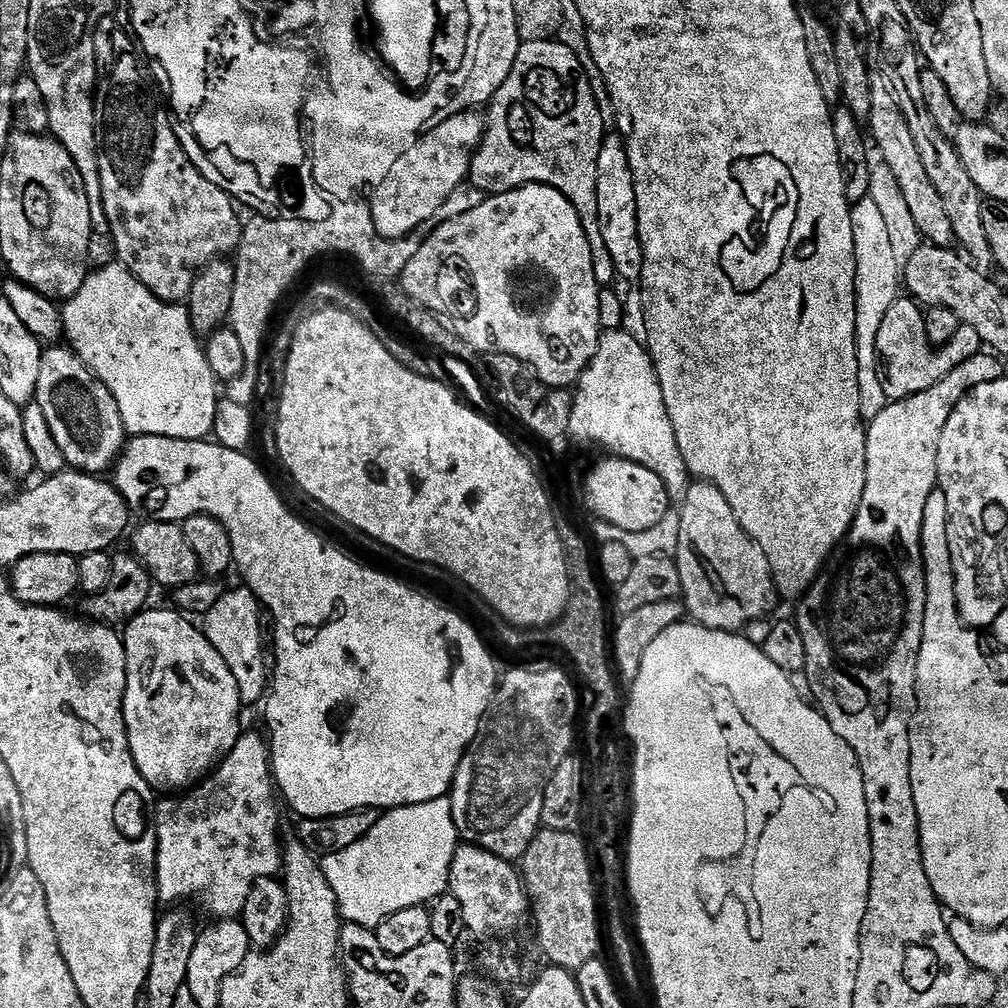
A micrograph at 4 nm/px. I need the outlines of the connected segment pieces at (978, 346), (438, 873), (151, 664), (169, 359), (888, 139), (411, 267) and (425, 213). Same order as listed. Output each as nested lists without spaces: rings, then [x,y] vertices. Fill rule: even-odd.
[[[898,298],[894,306],[886,314],[882,327],[878,329],[876,355],[880,370],[882,390],[886,390],[889,401],[910,398],[914,394],[922,394],[922,390],[930,390],[937,382],[942,382],[954,366],[962,366],[969,358],[974,358],[982,350],[982,342],[978,338],[978,330],[974,326],[961,324],[958,334],[950,338],[950,342],[934,345],[926,336],[925,309],[911,298]]]
[[[448,796],[387,809],[380,820],[374,822],[370,834],[358,838],[354,846],[346,846],[346,850],[330,852],[323,857],[326,882],[330,882],[330,890],[334,890],[341,917],[347,923],[374,930],[383,920],[390,918],[390,914],[398,914],[398,910],[431,905],[449,891],[450,866],[461,843],[460,831],[454,826],[452,817],[452,802]]]
[[[151,608],[133,616],[122,632],[126,650],[124,721],[128,745],[142,778],[152,789],[188,790],[213,771],[214,765],[223,760],[242,735],[240,691],[222,654],[214,650],[208,637],[197,625],[195,628],[188,621],[191,619],[176,610],[167,612],[164,608]]]
[[[119,262],[108,264],[105,268],[100,268],[97,272],[89,271],[84,277],[84,285],[71,298],[63,301],[62,311],[64,313],[64,335],[67,347],[75,352],[76,356],[85,366],[93,372],[102,383],[108,387],[110,394],[114,394],[114,402],[118,402],[118,410],[122,410],[122,420],[124,428],[132,436],[161,436],[162,438],[178,438],[179,440],[202,440],[213,435],[212,427],[216,421],[216,406],[218,395],[216,387],[218,381],[214,370],[210,370],[210,362],[204,353],[204,344],[201,337],[196,335],[194,326],[190,322],[190,314],[183,303],[167,304],[162,298],[155,296],[129,268],[125,268]]]
[[[880,78],[872,81],[870,114],[866,128],[874,144],[876,139],[876,144],[880,147],[879,159],[884,160],[890,166],[890,170],[894,170],[894,178],[898,178],[898,186],[902,186],[902,195],[910,205],[910,215],[914,218],[914,222],[918,222],[921,237],[929,244],[937,244],[939,248],[949,247],[955,241],[956,234],[954,226],[950,224],[950,217],[946,214],[946,206],[942,204],[942,194],[938,194],[934,182],[930,182],[930,174],[926,174],[926,166],[922,166],[918,146],[914,144],[910,126],[906,124],[906,118],[892,96],[892,89]]]
[[[524,184],[509,192],[497,192],[481,199],[474,210],[466,210],[461,216],[448,216],[445,224],[437,223],[432,233],[424,236],[422,246],[402,273],[402,287],[422,306],[426,306],[437,317],[447,318],[457,335],[476,349],[477,353],[487,354],[501,352],[518,358],[534,371],[535,379],[552,388],[571,389],[579,381],[581,374],[590,366],[594,354],[600,345],[602,329],[599,322],[599,294],[602,286],[594,278],[594,262],[590,254],[590,242],[586,230],[580,221],[578,210],[565,198],[557,188],[549,184]]]
[[[476,110],[460,112],[429,127],[417,144],[395,162],[385,180],[375,185],[373,192],[376,193],[372,192],[370,196],[372,221],[382,238],[402,240],[411,237],[427,220],[435,221],[449,198],[457,195],[459,188],[456,187],[469,179],[472,156],[484,139],[486,120],[478,113]]]

